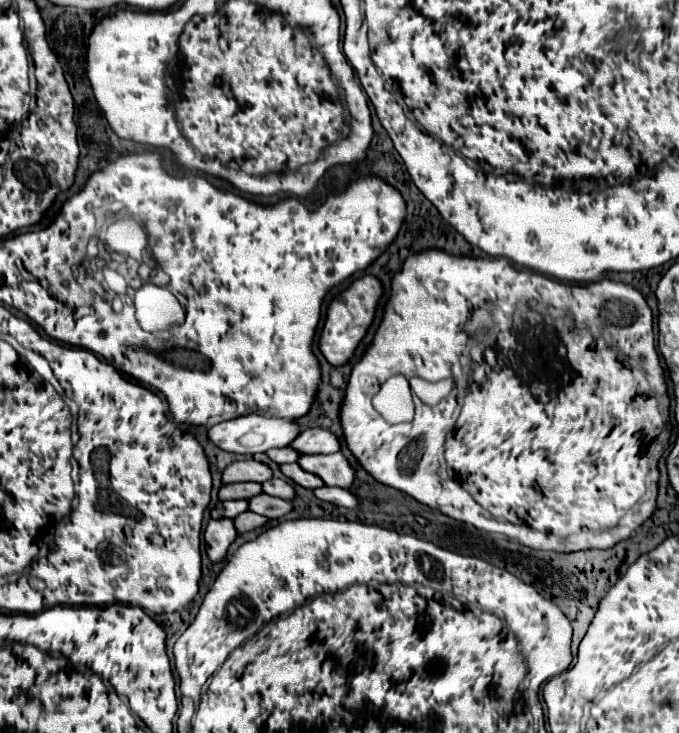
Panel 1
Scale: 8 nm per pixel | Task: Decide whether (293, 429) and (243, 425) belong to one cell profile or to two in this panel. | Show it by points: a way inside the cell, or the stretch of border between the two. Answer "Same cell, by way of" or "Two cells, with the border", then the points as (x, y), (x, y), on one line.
Same cell, by way of (262, 421)

